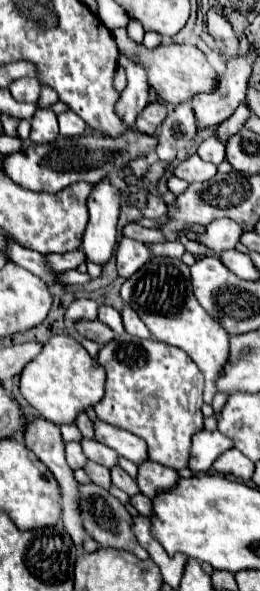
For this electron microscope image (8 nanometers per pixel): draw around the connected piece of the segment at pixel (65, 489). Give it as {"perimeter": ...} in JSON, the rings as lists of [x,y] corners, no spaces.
{"perimeter":[[[38,416],[36,420],[28,422],[26,424],[26,432],[24,432],[24,442],[26,446],[36,454],[36,458],[40,458],[40,462],[44,462],[44,466],[52,472],[52,476],[56,478],[58,486],[60,486],[60,494],[62,494],[62,516],[64,516],[64,528],[68,530],[68,534],[72,536],[72,540],[76,542],[76,548],[82,548],[82,540],[84,540],[84,528],[82,528],[82,522],[80,522],[80,508],[78,508],[78,482],[74,480],[74,474],[72,474],[72,468],[64,462],[64,442],[62,442],[62,436],[60,436],[60,428]]]}

